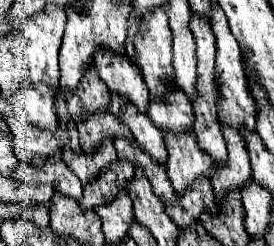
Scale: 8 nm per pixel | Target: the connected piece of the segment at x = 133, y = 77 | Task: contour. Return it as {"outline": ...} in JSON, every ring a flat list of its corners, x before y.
{"outline":[[97,55,95,71,99,79,107,85,109,93,119,93,131,101,139,113,149,109,149,91,145,91,145,81,141,73,129,63,125,55]]}

